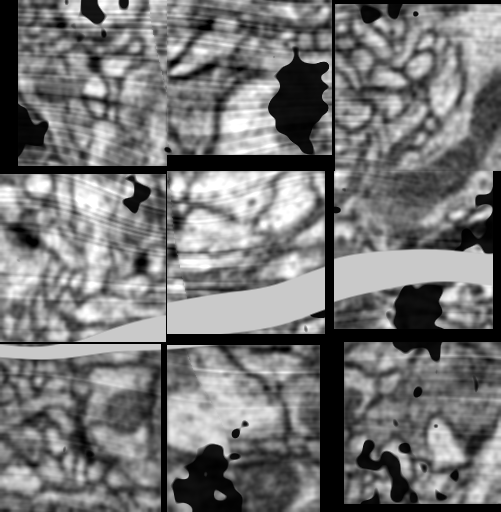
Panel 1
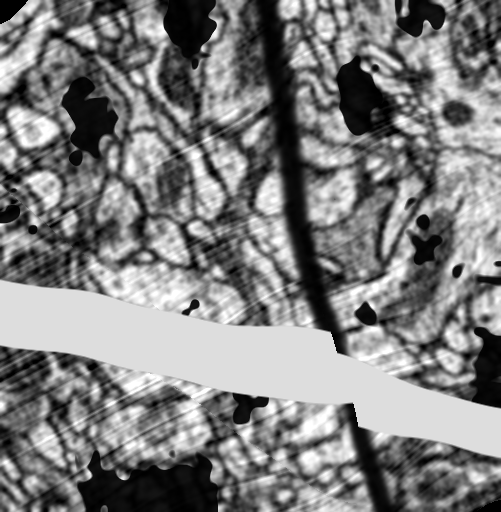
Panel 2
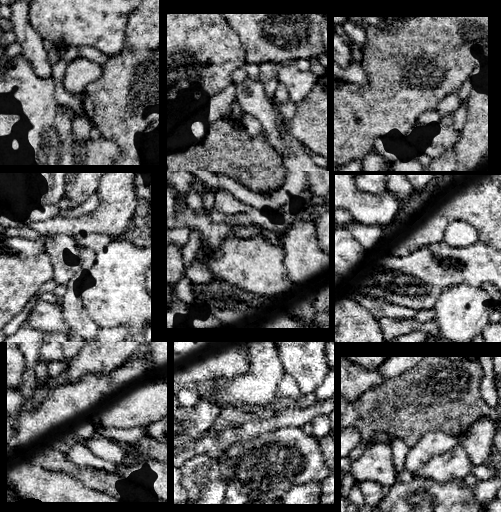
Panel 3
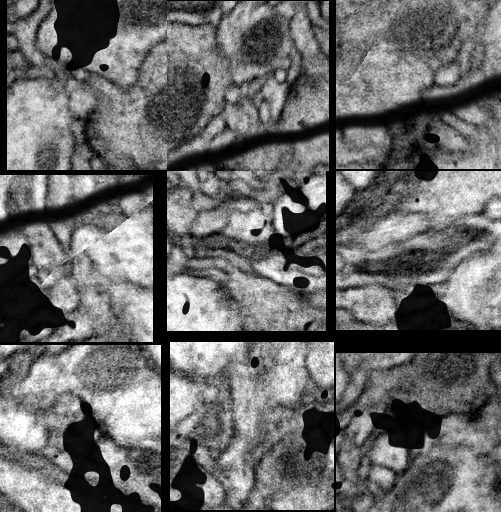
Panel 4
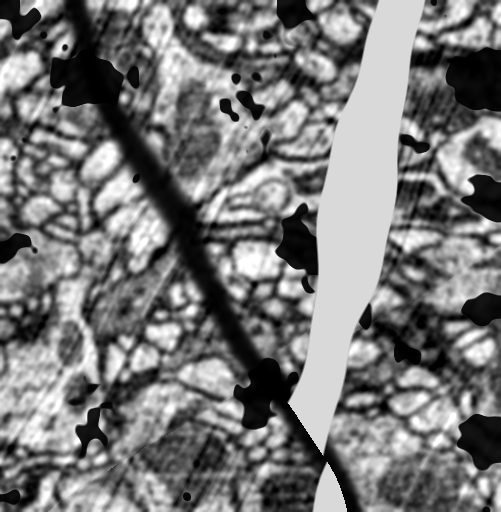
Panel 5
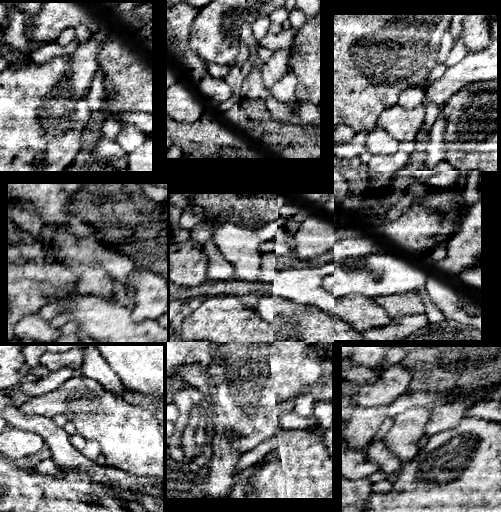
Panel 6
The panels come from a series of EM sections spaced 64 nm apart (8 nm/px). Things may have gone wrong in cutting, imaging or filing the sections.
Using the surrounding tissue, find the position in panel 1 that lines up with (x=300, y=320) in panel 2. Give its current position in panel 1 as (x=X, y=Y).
(x=137, y=289)

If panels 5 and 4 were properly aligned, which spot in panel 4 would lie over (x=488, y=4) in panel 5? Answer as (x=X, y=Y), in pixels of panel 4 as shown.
(x=499, y=461)

